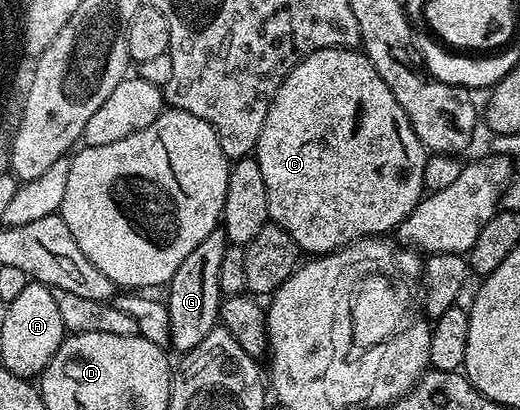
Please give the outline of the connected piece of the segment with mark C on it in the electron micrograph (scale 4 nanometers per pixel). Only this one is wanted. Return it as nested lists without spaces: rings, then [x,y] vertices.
[[[358,48],[313,51],[313,55],[301,59],[301,63],[297,63],[297,67],[293,67],[293,71],[289,71],[289,75],[281,83],[277,95],[273,95],[269,115],[265,115],[265,127],[261,127],[261,139],[257,139],[253,156],[255,162],[261,167],[261,175],[265,178],[265,191],[269,199],[268,218],[285,231],[289,231],[291,238],[307,255],[333,253],[364,237],[390,234],[390,229],[391,232],[398,230],[400,223],[411,214],[413,207],[417,207],[417,203],[425,196],[423,180],[429,150],[425,148],[417,131],[411,126],[409,115],[405,115],[401,103],[397,103],[397,99],[393,99],[393,91],[389,91],[389,87],[385,87],[385,79],[381,79],[381,75],[377,75],[377,67],[373,67],[367,54]]]

